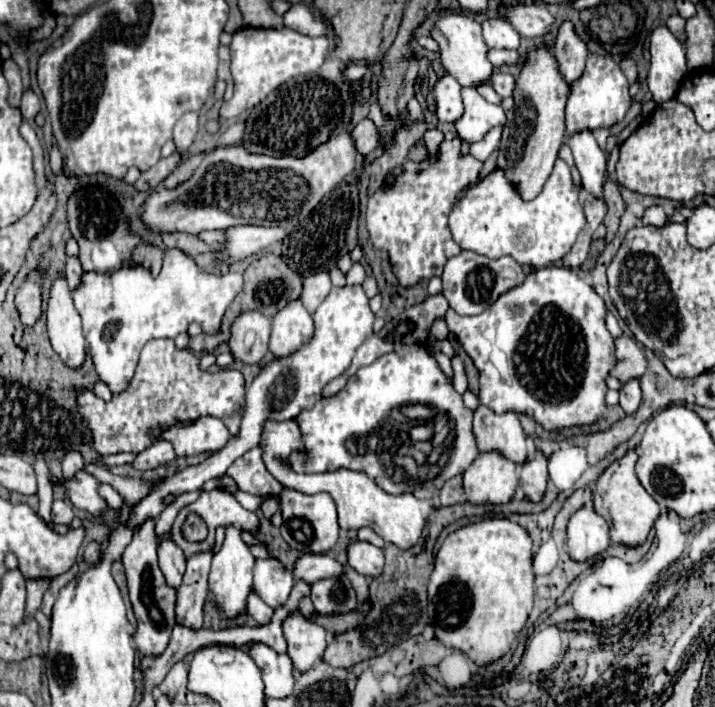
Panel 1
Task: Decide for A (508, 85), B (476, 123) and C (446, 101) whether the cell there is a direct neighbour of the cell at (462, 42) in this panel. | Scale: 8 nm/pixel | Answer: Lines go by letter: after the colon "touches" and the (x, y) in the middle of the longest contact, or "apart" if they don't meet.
A: touches (491, 77)
B: touches (469, 87)
C: touches (455, 79)

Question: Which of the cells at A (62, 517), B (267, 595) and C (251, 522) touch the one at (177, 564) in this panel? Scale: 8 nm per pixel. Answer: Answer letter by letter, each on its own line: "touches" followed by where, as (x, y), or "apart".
A: apart
B: apart
C: touches (178, 545)

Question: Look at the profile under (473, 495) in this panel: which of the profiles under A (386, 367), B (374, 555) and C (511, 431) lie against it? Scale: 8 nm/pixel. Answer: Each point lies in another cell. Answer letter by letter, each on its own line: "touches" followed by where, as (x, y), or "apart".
A: touches (471, 463)
B: apart
C: touches (503, 456)

